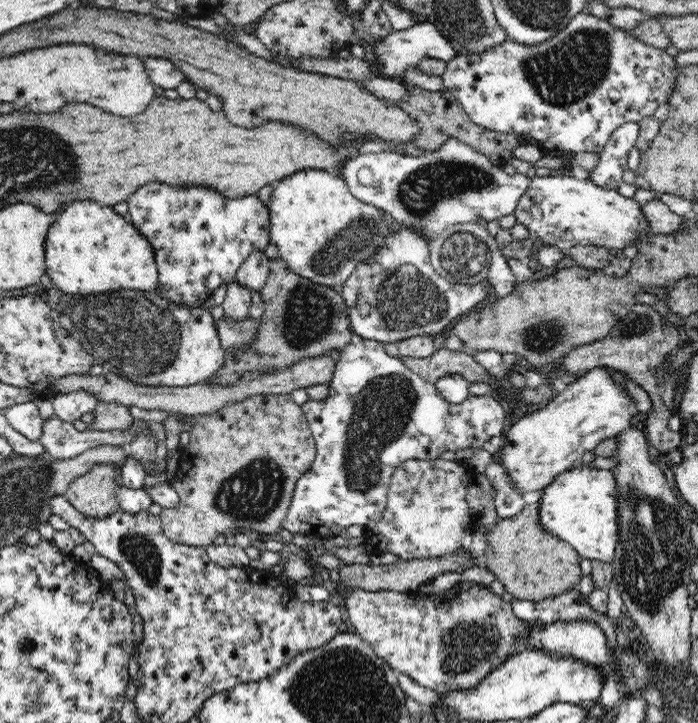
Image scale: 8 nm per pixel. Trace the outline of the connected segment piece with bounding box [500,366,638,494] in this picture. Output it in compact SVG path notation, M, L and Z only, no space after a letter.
M609 366L592 367L568 384L561 385L546 407L523 416L511 426L504 437L505 445L500 450L500 463L508 469L522 494L542 490L555 476L576 466L585 451L592 451L600 442L631 428L632 418L638 412L636 399L626 391L626 387L616 384L618 379L614 379L614 374L616 371Z

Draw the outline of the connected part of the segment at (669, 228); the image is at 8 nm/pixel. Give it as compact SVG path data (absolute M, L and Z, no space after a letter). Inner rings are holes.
M654 199L639 206L651 234L675 233L681 227L682 216L674 214L662 201Z

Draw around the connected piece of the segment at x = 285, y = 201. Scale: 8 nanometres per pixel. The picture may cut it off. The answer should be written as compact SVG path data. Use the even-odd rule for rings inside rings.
M307 169L278 180L267 206L270 209L270 244L266 247L265 255L270 259L286 261L302 279L336 290L344 286L358 264L372 260L372 256L386 244L386 238L392 232L392 223L385 211L358 200L350 191L348 183L329 170Z

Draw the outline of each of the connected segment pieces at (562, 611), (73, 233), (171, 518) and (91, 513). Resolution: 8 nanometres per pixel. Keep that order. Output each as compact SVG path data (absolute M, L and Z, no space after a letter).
M572 588L560 596L542 600L542 602L530 602L529 600L512 599L511 607L516 618L520 620L539 620L544 625L554 621L567 621L570 619L586 618L596 621L600 625L600 629L604 629L609 637L609 646L614 648L618 644L616 632L609 622L608 616L597 614L588 608L583 600L577 600L580 592L577 588Z
M82 200L82 202L70 204L64 212L58 214L58 218L54 220L54 224L50 226L50 230L48 230L48 234L46 234L45 242L46 274L48 274L50 280L56 284L56 288L62 290L64 294L70 294L70 296L90 296L90 294L94 294L94 296L96 296L96 294L108 294L108 292L118 292L118 290L138 290L138 292L158 292L162 296L158 282L157 264L155 263L155 256L150 243L148 243L133 226L130 226L124 218L120 218L118 214L114 214L112 208L100 206L100 204L90 202L90 200Z
M291 393L286 394L258 394L244 398L242 402L236 402L214 414L200 415L197 418L196 424L192 426L188 445L185 448L179 449L181 457L179 458L179 467L176 470L176 479L173 487L180 495L181 504L176 509L163 508L159 518L162 524L163 534L176 544L184 544L194 547L210 546L214 539L220 534L227 535L235 531L254 530L258 533L272 535L280 533L280 523L283 524L289 512L292 495L297 483L297 480L309 471L310 465L316 456L315 440L312 438L311 430L309 429L307 420L304 418L301 405L296 404Z
M106 462L96 463L92 468L82 476L74 479L70 483L70 488L66 490L64 496L66 501L78 510L82 515L89 518L106 518L120 509L116 498L116 486L119 486L119 468L120 464L108 464Z

